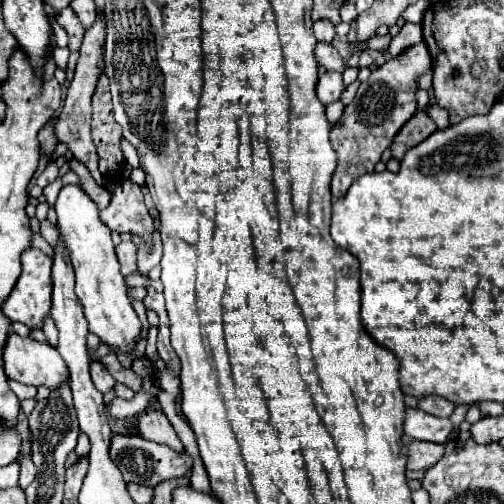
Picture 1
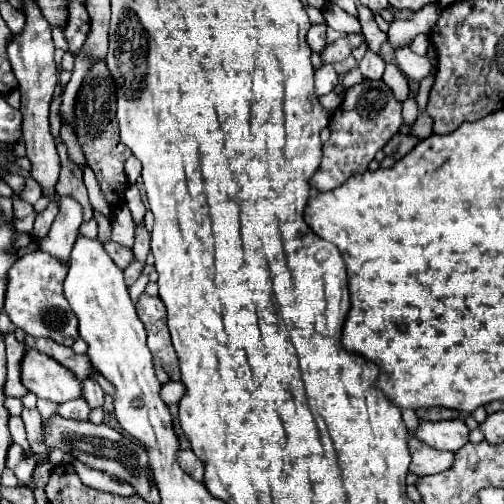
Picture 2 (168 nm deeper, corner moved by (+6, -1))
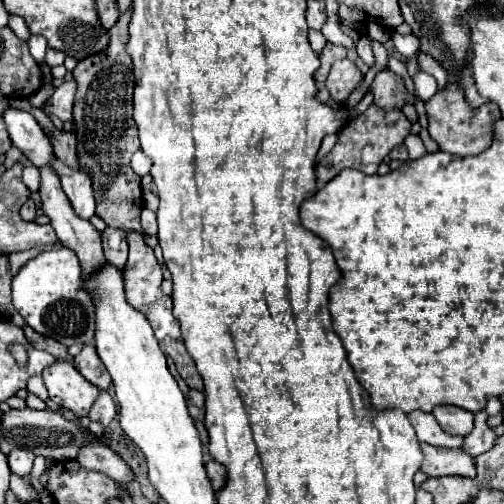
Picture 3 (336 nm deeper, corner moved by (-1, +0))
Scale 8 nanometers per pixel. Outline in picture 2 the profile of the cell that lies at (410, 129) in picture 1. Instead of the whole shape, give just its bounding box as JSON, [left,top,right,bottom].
[384,133,418,161]

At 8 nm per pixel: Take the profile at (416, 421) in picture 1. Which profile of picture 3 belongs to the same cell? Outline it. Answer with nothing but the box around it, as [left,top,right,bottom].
[463,412,497,456]

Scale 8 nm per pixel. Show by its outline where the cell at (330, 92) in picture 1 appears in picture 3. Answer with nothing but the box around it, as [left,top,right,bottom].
[325,58,363,104]

